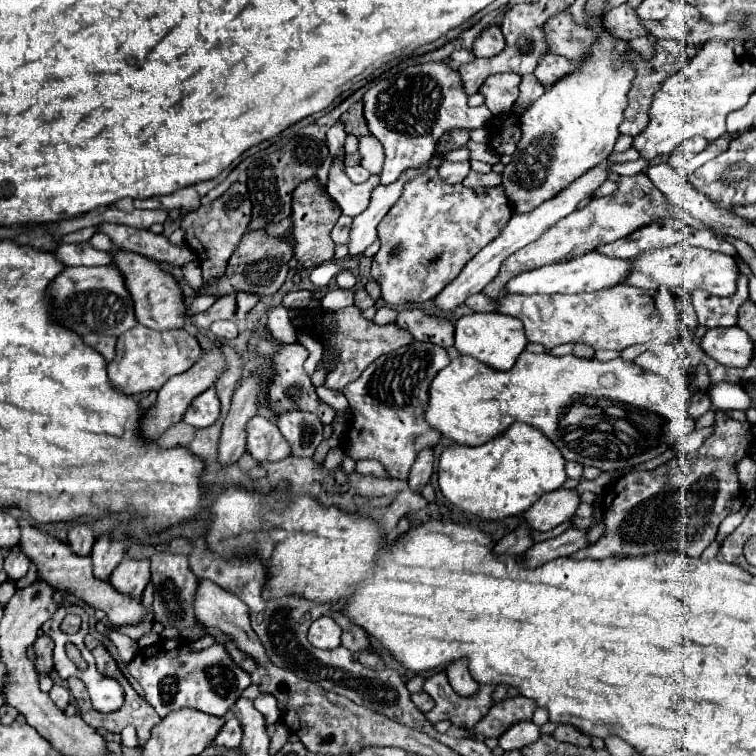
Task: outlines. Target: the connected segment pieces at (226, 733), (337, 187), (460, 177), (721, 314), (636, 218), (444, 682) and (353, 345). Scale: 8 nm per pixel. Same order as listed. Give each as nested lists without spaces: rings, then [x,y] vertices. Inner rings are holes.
[[[232,717],[224,723],[224,727],[220,729],[220,733],[214,739],[216,747],[226,747],[226,749],[236,749],[240,745],[242,739],[242,727],[238,725],[238,721]]]
[[[342,153],[334,157],[332,167],[330,167],[330,175],[328,175],[328,193],[330,197],[334,197],[334,201],[340,205],[344,215],[356,217],[358,213],[362,213],[364,209],[368,209],[370,203],[370,193],[372,189],[378,187],[380,177],[378,175],[370,175],[370,179],[362,185],[356,185],[348,179],[348,175],[344,173],[344,163],[342,163]]]
[[[444,161],[440,165],[440,177],[446,181],[446,183],[462,183],[466,179],[466,175],[470,173],[470,163],[450,163],[450,161]]]
[[[742,273],[738,289],[732,297],[714,297],[706,291],[692,293],[692,305],[698,315],[698,325],[706,329],[734,327],[738,323],[738,309],[748,299],[748,277]]]
[[[638,173],[636,177],[620,177],[618,189],[612,195],[594,197],[586,207],[578,209],[576,213],[570,213],[568,217],[564,217],[556,225],[552,225],[546,233],[542,233],[542,237],[538,237],[538,241],[518,249],[518,253],[512,253],[502,263],[502,271],[499,271],[498,277],[494,277],[494,281],[490,285],[486,285],[486,289],[482,293],[490,299],[504,297],[506,281],[510,281],[510,277],[516,277],[518,273],[524,273],[524,271],[538,269],[542,265],[566,263],[574,257],[596,251],[598,245],[606,245],[606,243],[624,239],[630,233],[634,233],[636,229],[642,229],[642,227],[650,225],[652,221],[664,219],[664,217],[676,217],[676,213],[670,209],[666,199],[662,199],[662,193],[654,187],[654,183],[648,177],[644,177],[644,173]]]
[[[434,673],[424,681],[422,691],[426,691],[434,699],[434,709],[426,713],[430,723],[450,721],[456,727],[472,729],[492,707],[492,691],[490,685],[480,685],[480,691],[474,697],[460,697],[450,687],[446,673]]]
[[[350,305],[346,309],[340,309],[336,313],[324,313],[322,315],[322,325],[308,325],[308,329],[316,335],[316,337],[328,337],[328,343],[332,345],[332,349],[336,351],[336,359],[332,365],[328,365],[330,373],[326,377],[326,387],[330,389],[344,389],[350,381],[358,379],[360,373],[372,363],[376,361],[380,355],[386,355],[398,347],[404,347],[404,345],[410,345],[414,341],[414,337],[404,331],[404,329],[398,329],[394,323],[392,325],[376,325],[368,319],[362,317],[360,309],[356,305]],[[330,319],[336,319],[336,329],[332,335],[328,335],[326,331],[326,323]]]

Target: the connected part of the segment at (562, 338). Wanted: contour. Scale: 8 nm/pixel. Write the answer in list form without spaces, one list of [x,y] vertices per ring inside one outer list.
[[[616,285],[602,291],[592,293],[578,293],[578,295],[506,295],[498,301],[498,311],[504,315],[518,317],[524,323],[524,331],[528,341],[542,343],[548,351],[562,343],[586,343],[594,349],[616,349],[622,351],[636,343],[666,343],[678,337],[678,317],[676,319],[664,319],[660,311],[656,309],[654,297],[648,295],[648,291],[632,287],[632,285]]]

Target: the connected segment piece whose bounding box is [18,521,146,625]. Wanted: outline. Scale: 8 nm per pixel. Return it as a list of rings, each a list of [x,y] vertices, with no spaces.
[[[18,521],[20,531],[22,531],[22,541],[20,541],[20,551],[30,557],[30,561],[38,567],[38,573],[42,579],[46,579],[50,585],[54,585],[58,591],[66,591],[70,595],[76,595],[82,599],[86,605],[102,609],[112,625],[128,625],[128,623],[138,623],[144,615],[146,609],[142,601],[130,599],[128,595],[122,595],[114,591],[114,587],[108,581],[94,579],[92,575],[92,561],[90,557],[78,557],[70,551],[66,543],[60,543],[58,539],[50,537],[48,533],[26,525],[26,521]]]

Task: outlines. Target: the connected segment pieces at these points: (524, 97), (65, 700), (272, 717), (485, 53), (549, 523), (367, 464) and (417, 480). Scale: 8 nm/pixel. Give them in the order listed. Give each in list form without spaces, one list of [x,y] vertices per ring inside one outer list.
[[[522,75],[522,83],[520,83],[520,101],[524,103],[532,103],[536,101],[538,97],[542,97],[544,93],[544,85],[538,83],[538,79],[534,75]]]
[[[54,685],[54,687],[52,687],[52,691],[49,692],[49,695],[57,707],[60,707],[60,710],[64,711],[70,702],[69,693],[70,691],[68,691],[68,689],[64,689],[62,685]]]
[[[260,695],[254,701],[254,707],[264,715],[266,725],[274,725],[278,721],[278,707],[276,707],[276,699],[272,695]]]
[[[490,25],[488,29],[484,29],[478,39],[474,41],[472,53],[476,57],[492,57],[496,53],[500,53],[504,47],[504,35],[500,25]]]
[[[556,489],[554,493],[546,493],[546,497],[540,497],[530,507],[530,511],[524,513],[524,519],[536,531],[550,531],[566,519],[574,517],[578,505],[580,495],[576,489]]]
[[[364,459],[364,461],[358,461],[356,463],[356,471],[358,473],[362,473],[362,475],[378,475],[378,477],[384,477],[386,475],[386,471],[384,471],[384,467],[380,465],[378,461],[372,461],[372,459]]]
[[[434,447],[424,449],[424,453],[418,453],[410,475],[408,475],[408,483],[414,491],[422,491],[422,487],[430,481],[434,471]]]

